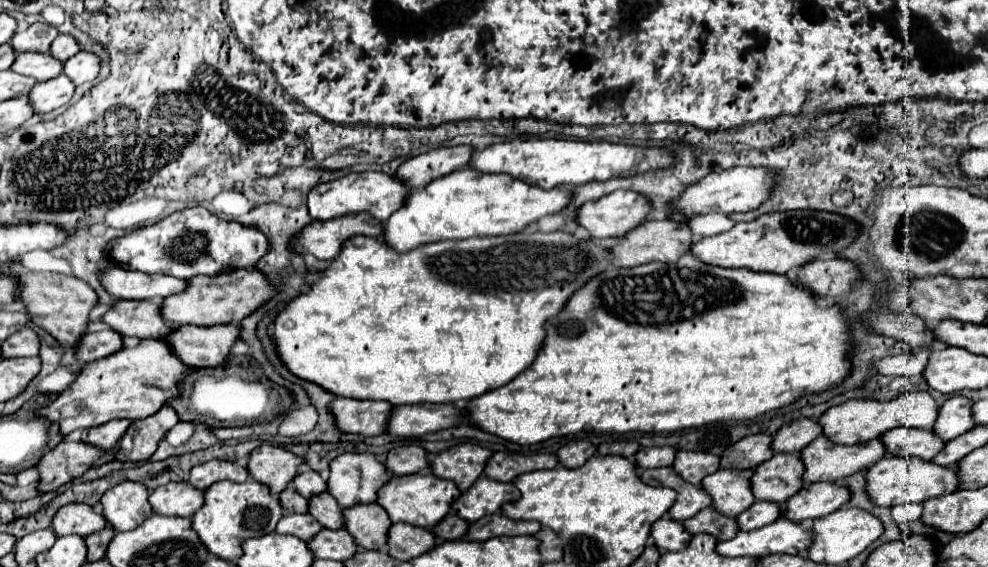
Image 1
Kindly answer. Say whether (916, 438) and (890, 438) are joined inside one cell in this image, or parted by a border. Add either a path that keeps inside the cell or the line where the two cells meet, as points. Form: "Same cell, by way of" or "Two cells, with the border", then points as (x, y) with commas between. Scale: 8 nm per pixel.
Same cell, by way of (903, 442)

